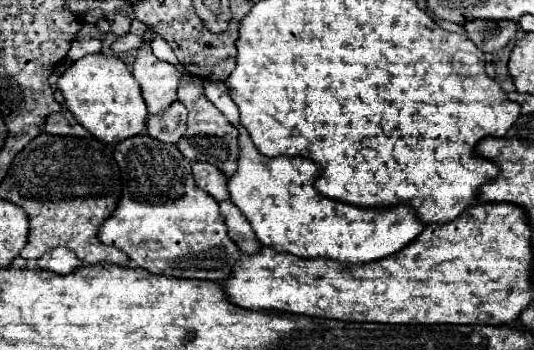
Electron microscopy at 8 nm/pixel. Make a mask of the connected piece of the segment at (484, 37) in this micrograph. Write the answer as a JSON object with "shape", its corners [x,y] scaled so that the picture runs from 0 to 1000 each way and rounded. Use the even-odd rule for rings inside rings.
{"shape":[[[888,57],[869,69],[876,109],[903,143],[903,149],[933,149],[944,137],[966,97],[970,74],[966,63],[948,63],[948,57]]]}

